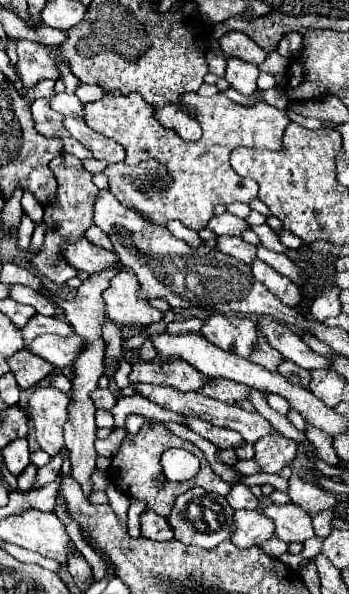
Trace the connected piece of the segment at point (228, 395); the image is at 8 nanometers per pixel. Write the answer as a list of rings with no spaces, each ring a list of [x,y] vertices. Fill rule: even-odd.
[[[221,377],[209,379],[201,389],[197,389],[197,393],[223,401],[223,403],[229,403],[229,405],[233,405],[239,399],[247,399],[247,391],[249,391],[247,385],[241,385],[235,381],[225,381]]]

